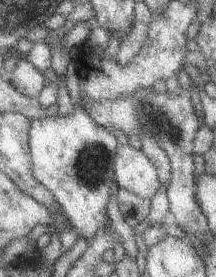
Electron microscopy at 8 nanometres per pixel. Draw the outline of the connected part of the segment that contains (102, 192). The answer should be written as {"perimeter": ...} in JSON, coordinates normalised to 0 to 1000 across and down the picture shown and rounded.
{"perimeter":[[[347,375],[333,408],[199,422],[199,430],[134,430],[144,437],[130,480],[130,527],[148,574],[153,646],[213,675],[269,736],[264,751],[296,783],[329,805],[324,819],[361,848],[394,856],[403,874],[440,856],[440,841],[468,819],[495,819],[495,740],[519,704],[514,664],[528,653],[519,614],[519,574],[532,538],[556,520],[532,498],[528,477],[505,458],[449,451],[403,415],[403,404]]]}

